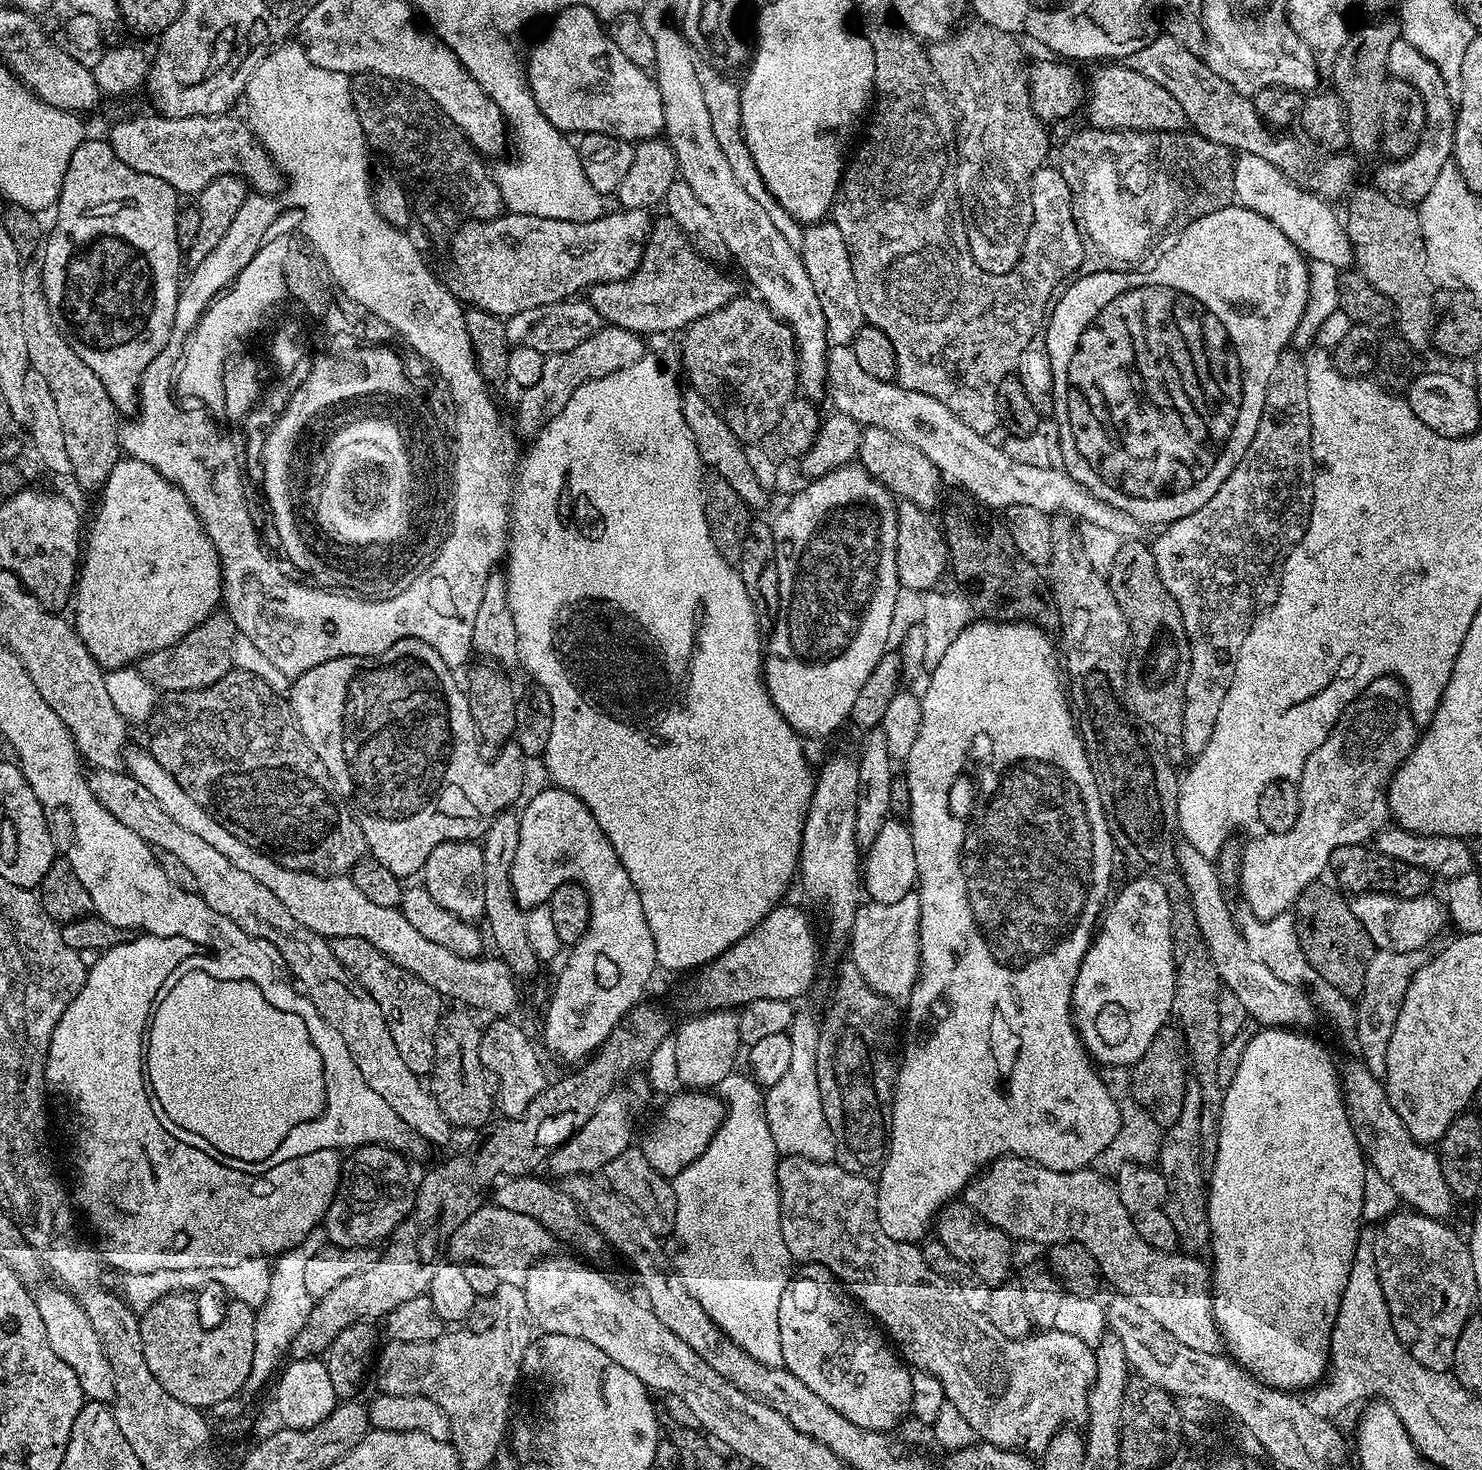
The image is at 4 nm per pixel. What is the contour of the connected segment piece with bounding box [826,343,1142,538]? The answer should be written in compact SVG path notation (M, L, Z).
M833 343L828 349L828 383L827 391L832 396L832 408L837 412L849 415L861 426L890 430L890 434L898 434L902 442L910 442L910 446L918 446L930 462L940 472L941 477L953 480L960 488L965 488L974 499L988 508L1005 510L1010 506L1032 506L1047 514L1063 514L1072 517L1073 521L1102 526L1102 530L1110 530L1122 538L1136 538L1141 535L1142 525L1130 514L1118 510L1102 502L1086 486L1073 478L1071 474L1056 466L1028 466L1025 463L1016 462L1004 452L999 443L991 444L989 437L983 432L970 430L966 422L962 422L950 410L950 406L942 406L938 398L930 398L930 394L922 394L914 390L906 390L898 382L879 380L871 374L866 374L862 366L858 366L858 358L854 358L854 350L847 343Z

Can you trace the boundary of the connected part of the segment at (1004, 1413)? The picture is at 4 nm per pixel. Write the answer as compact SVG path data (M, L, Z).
M784 1156L776 1165L776 1181L780 1184L780 1233L793 1261L799 1262L801 1265L821 1264L832 1271L836 1275L836 1279L855 1297L861 1309L883 1329L887 1339L898 1349L899 1355L913 1369L934 1374L934 1378L938 1378L938 1382L942 1382L945 1401L957 1408L958 1413L962 1414L962 1418L969 1423L971 1431L983 1443L992 1444L995 1448L1007 1448L1025 1454L1040 1454L1043 1453L1046 1445L1056 1437L1057 1432L1067 1425L1064 1424L1067 1420L1076 1420L1079 1416L1080 1419L1087 1417L1088 1391L1091 1390L1096 1377L1094 1349L1071 1334L1057 1331L1053 1331L1051 1334L1032 1334L1022 1340L1006 1338L1006 1334L1002 1334L1002 1330L998 1330L998 1326L991 1324L981 1309L979 1312L974 1305L968 1304L967 1298L964 1297L965 1289L961 1285L947 1280L944 1276L934 1274L934 1270L930 1270L923 1251L915 1243L895 1240L890 1238L890 1234L886 1234L886 1230L882 1230L876 1213L876 1184L868 1181L864 1176L859 1176L856 1172L847 1172L838 1165L839 1163L836 1162L819 1164L816 1160L807 1160L801 1156Z

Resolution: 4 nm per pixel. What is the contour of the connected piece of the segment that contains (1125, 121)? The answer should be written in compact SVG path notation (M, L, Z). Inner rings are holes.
M1120 62L1100 66L1092 76L1092 85L1086 88L1088 120L1096 130L1133 130L1137 132L1182 132L1189 127L1178 98L1158 82ZM1109 67L1109 68L1104 68Z

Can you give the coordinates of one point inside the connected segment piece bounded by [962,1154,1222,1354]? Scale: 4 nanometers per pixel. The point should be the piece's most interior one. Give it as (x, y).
(1027, 1201)

